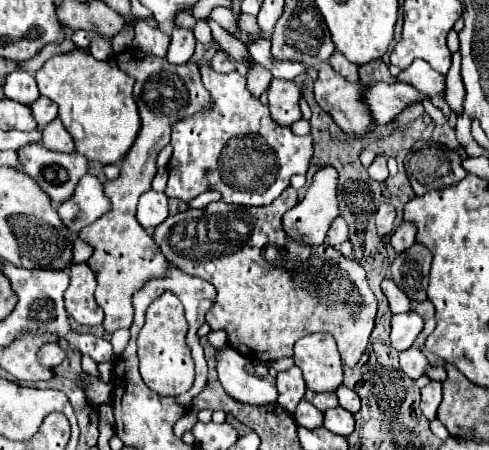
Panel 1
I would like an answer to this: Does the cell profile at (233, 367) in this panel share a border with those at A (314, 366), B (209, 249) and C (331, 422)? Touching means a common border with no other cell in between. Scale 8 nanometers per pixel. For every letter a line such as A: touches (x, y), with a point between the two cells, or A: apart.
A: apart
B: touches (241, 353)
C: apart

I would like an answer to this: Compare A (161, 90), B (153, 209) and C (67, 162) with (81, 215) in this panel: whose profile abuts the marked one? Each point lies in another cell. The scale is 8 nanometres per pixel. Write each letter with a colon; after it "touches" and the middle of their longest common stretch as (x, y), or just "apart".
A: touches (102, 215)
B: apart
C: touches (74, 189)

